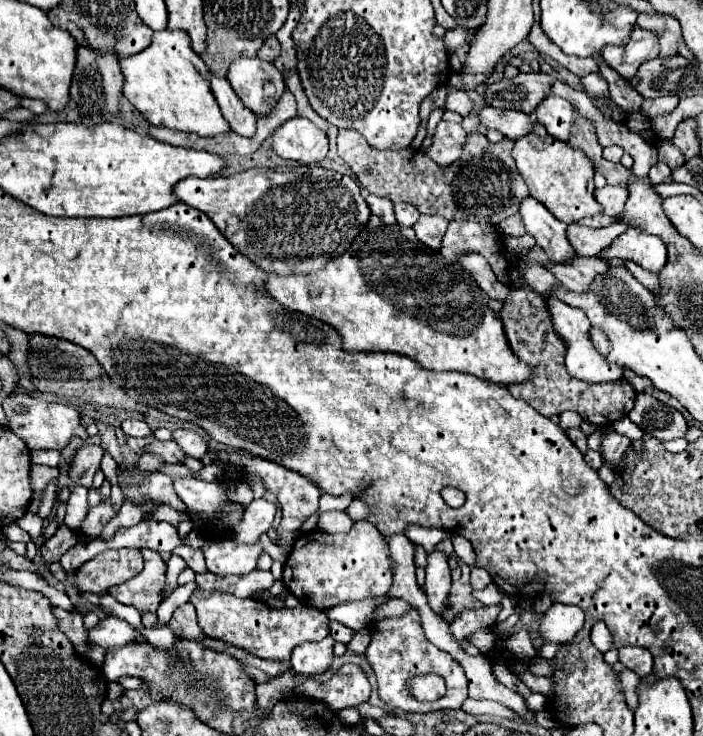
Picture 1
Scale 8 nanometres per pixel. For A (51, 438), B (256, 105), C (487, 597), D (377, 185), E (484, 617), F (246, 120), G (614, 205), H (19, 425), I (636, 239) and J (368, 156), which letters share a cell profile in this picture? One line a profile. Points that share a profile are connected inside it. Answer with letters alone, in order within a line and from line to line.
A H
B
C
D J
E
F
G
I

